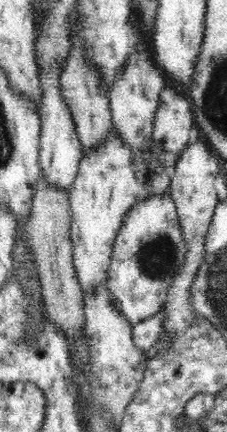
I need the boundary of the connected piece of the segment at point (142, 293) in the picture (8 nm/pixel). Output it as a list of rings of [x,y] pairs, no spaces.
[[[169,191],[152,193],[128,209],[127,215],[122,221],[122,226],[114,239],[112,264],[110,264],[106,278],[108,291],[114,299],[114,305],[120,309],[128,323],[134,326],[163,308],[168,288],[172,286],[174,278],[180,274],[183,268],[186,252],[188,252],[188,249],[186,249],[182,229],[178,222],[176,203]]]

